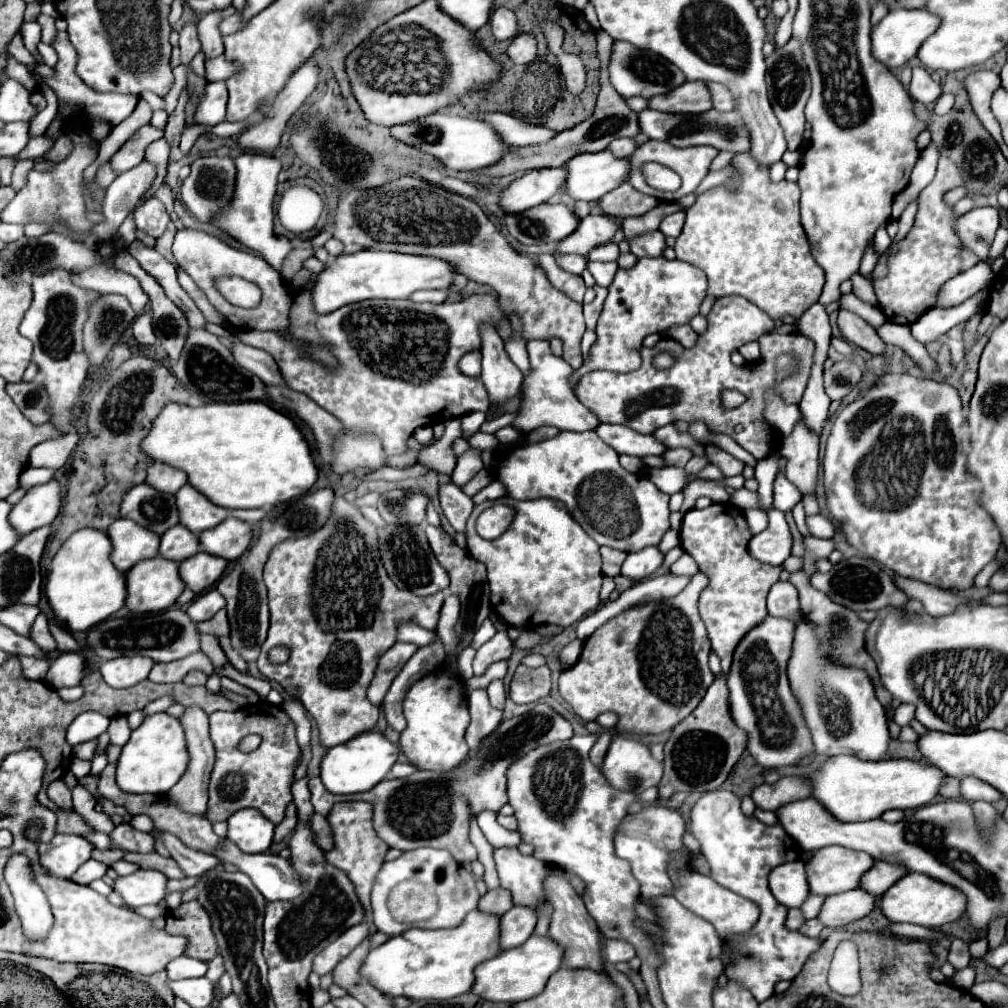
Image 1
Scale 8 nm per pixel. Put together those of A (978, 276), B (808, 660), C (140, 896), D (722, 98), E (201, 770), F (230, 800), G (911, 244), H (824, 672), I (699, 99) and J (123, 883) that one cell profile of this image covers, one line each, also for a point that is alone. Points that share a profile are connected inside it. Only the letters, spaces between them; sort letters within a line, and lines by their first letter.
A
B H
C J
D
E
F
G
I

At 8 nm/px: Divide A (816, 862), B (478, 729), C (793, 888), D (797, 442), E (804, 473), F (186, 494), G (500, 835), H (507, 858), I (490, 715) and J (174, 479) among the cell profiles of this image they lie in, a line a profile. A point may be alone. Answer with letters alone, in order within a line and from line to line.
A
B I
C
D E
F
G
H
J

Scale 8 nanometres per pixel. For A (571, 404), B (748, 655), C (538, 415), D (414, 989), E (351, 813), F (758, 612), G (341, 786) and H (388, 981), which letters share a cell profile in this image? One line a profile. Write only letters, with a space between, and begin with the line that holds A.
A C
B
D H
E
F
G

